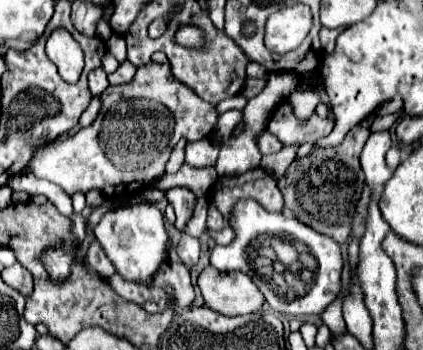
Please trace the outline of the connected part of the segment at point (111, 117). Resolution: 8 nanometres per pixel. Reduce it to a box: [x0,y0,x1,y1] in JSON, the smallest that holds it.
[30,62,218,198]

